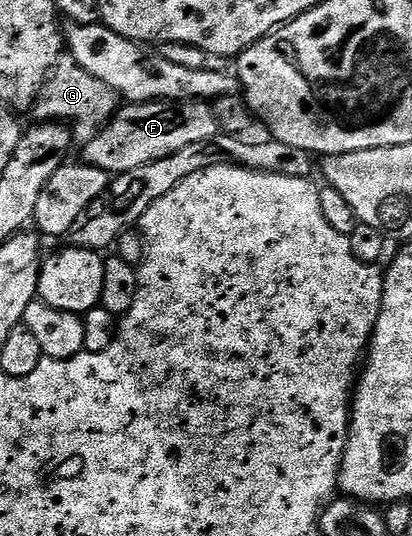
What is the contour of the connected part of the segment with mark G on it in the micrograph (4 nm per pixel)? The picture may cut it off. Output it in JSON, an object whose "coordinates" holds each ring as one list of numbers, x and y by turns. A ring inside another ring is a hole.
{"coordinates":[[64,52,59,55,57,64,47,75,47,82,35,100,33,118,35,122,70,124,69,130,74,141,86,144,110,122,120,105,120,95,113,88,109,88,109,84,101,84,97,76,89,76,89,72,85,72,85,68,81,68,81,64,77,64,71,54]]}

